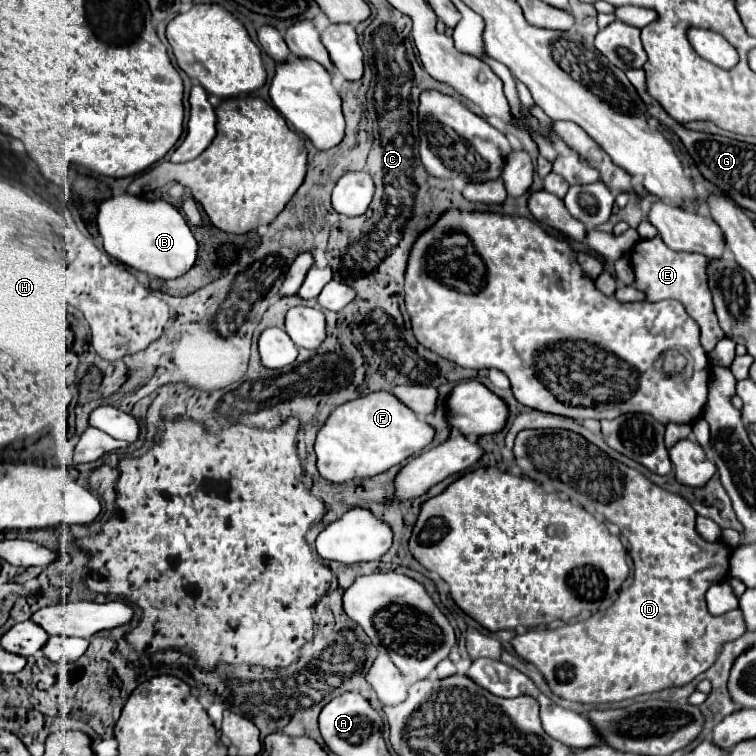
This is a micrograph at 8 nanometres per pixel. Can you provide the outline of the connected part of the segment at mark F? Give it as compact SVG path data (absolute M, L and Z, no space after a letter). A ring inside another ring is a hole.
M377 391L337 407L317 433L315 453L321 477L333 483L343 483L355 477L373 477L385 473L393 465L417 455L433 441L435 429L421 421L393 393Z

